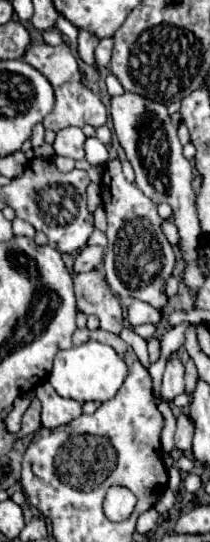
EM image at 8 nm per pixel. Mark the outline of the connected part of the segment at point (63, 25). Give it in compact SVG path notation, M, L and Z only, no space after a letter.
M59 16L59 18L57 18L57 22L55 22L55 28L71 40L73 48L77 46L77 42L75 42L75 40L77 40L77 32L79 32L79 30L77 30L77 28L67 20L67 18L61 18L61 16Z

